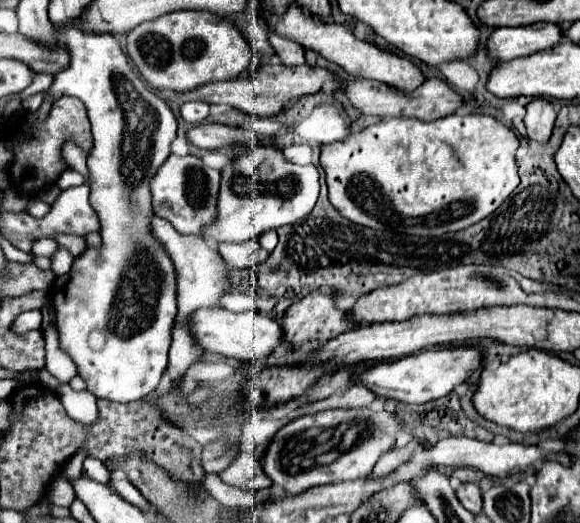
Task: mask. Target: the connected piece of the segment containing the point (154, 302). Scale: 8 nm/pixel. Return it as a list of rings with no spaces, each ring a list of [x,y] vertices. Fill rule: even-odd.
[[[59,27],[61,43],[69,49],[71,63],[65,71],[53,77],[53,83],[47,91],[35,93],[23,101],[23,107],[29,111],[37,111],[43,99],[49,95],[53,99],[71,95],[85,103],[93,147],[87,157],[89,179],[87,185],[91,189],[89,203],[95,209],[101,223],[101,245],[87,247],[75,261],[67,275],[63,297],[53,303],[55,309],[55,329],[59,331],[59,347],[65,351],[73,363],[77,365],[79,377],[87,383],[87,391],[109,401],[131,403],[147,397],[161,381],[161,375],[167,367],[167,353],[171,345],[171,329],[177,315],[177,277],[175,267],[163,245],[151,231],[151,179],[157,169],[171,155],[171,143],[177,133],[177,119],[171,107],[155,95],[155,91],[139,81],[139,77],[129,67],[127,57],[117,45],[117,39],[111,35],[85,35],[79,29],[63,29]],[[93,331],[101,331],[105,335],[105,343],[99,349],[87,345],[89,335]]]

